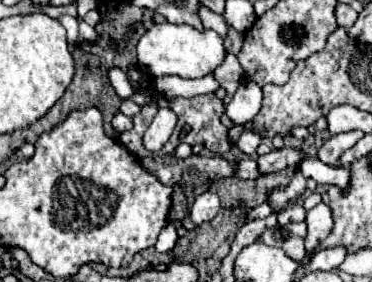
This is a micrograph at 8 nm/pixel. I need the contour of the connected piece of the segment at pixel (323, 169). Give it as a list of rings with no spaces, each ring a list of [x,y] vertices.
[[[307,157],[299,165],[299,169],[303,169],[305,177],[311,177],[317,183],[323,183],[323,185],[339,185],[341,189],[345,189],[345,185],[349,183],[347,171],[343,167],[329,167],[329,165],[325,165],[325,163],[321,163],[319,159],[313,159],[313,157]]]

